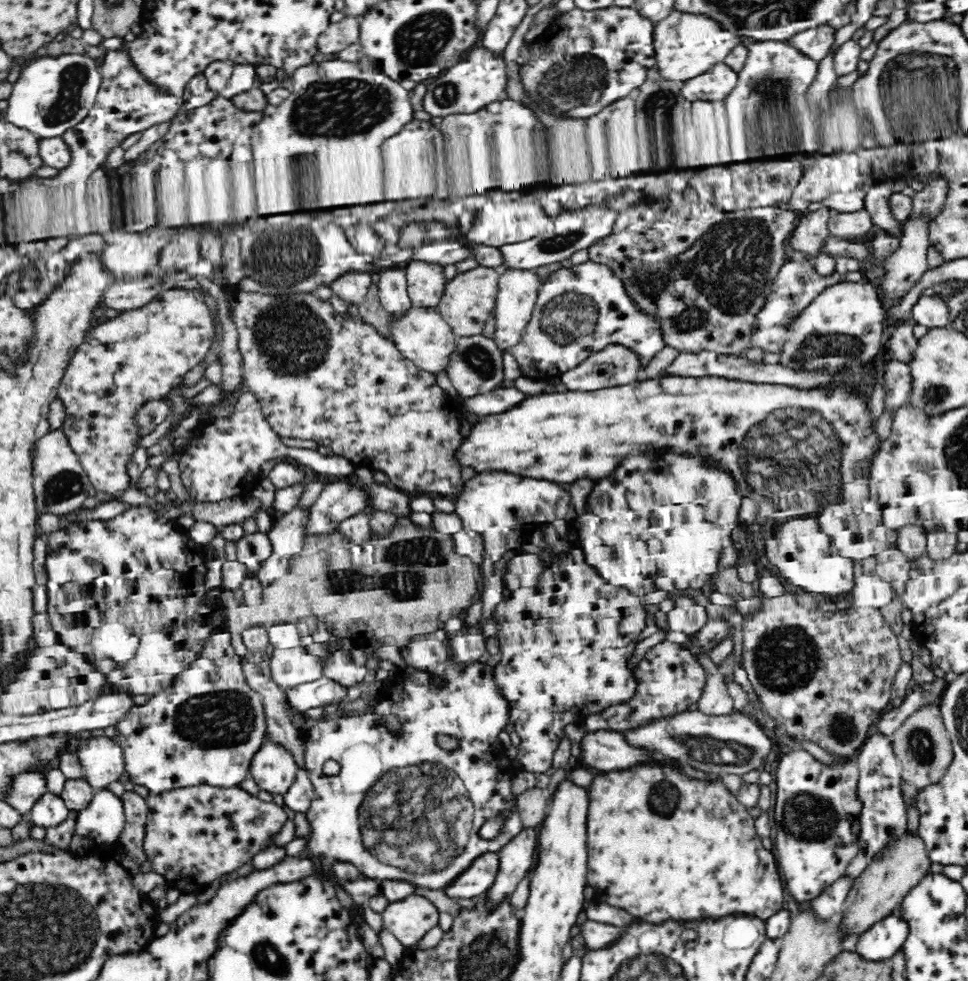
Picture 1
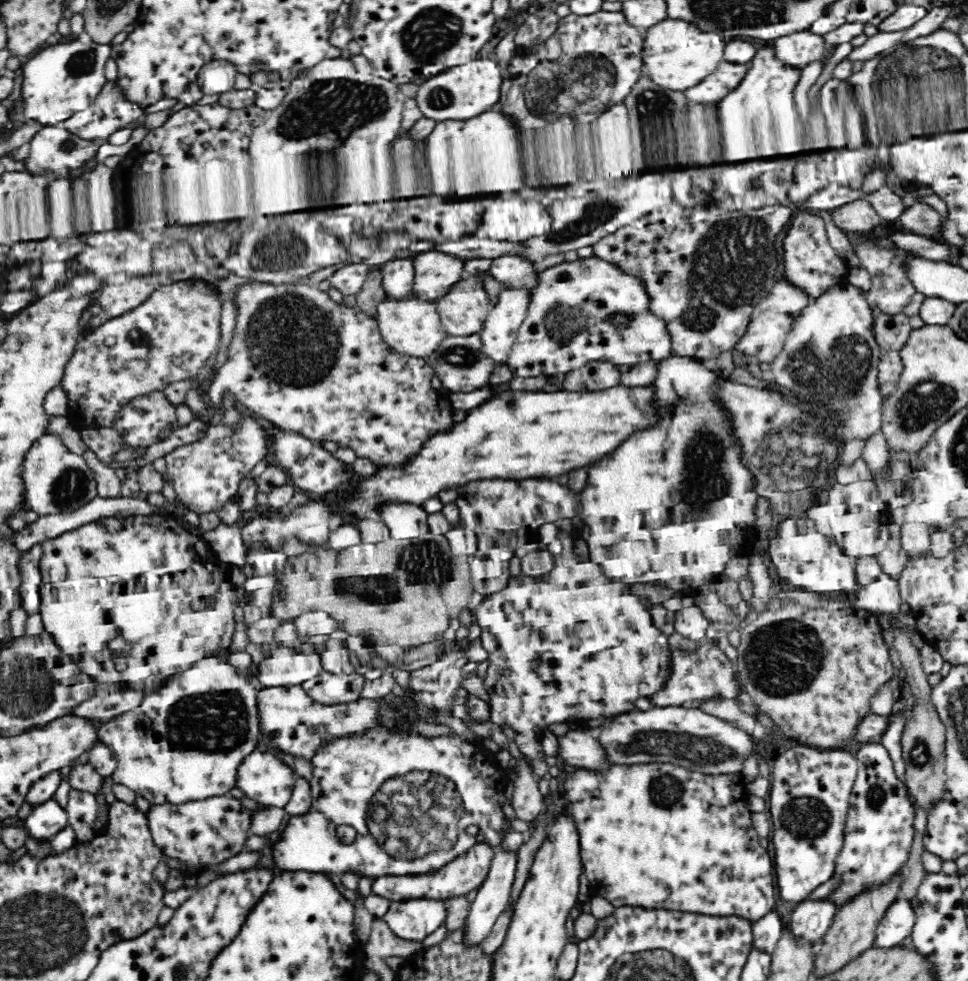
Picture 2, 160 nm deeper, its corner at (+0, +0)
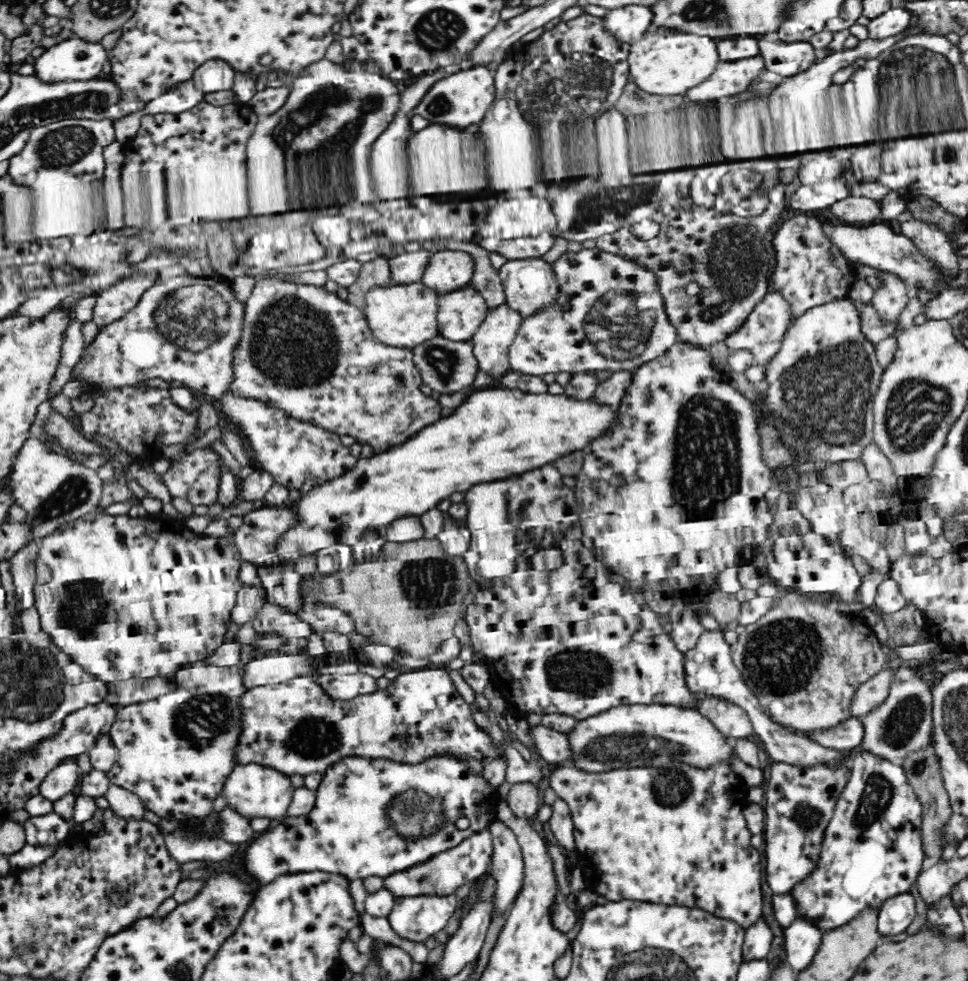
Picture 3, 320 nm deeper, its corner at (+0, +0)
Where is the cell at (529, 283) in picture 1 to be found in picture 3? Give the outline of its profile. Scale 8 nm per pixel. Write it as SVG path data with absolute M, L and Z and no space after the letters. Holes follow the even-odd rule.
M504 302L489 309L484 322L474 333L473 353L480 370L499 378L509 371L509 346L514 342L522 322L522 313Z

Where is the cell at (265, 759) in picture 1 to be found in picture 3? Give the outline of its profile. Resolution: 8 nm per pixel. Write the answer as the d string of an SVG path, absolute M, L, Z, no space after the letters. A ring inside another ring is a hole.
M238 763L229 774L222 790L222 796L230 808L240 815L250 818L252 815L278 819L287 816L287 810L293 799L294 786L290 776L270 766L258 763Z

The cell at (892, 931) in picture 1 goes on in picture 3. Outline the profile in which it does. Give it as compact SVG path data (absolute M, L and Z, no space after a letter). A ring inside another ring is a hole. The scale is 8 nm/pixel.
M910 892L894 895L880 906L877 927L881 936L905 932L916 918L916 903Z

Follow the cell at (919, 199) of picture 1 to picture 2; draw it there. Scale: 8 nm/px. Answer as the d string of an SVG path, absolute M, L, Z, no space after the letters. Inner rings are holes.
M916 201L900 215L899 220L909 232L921 234L928 239L939 239L942 218L930 204Z

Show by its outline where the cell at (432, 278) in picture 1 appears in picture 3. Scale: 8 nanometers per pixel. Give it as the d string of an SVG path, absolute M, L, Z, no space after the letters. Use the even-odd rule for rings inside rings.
M440 250L430 253L419 281L438 295L443 295L470 286L472 273L473 260L468 253Z

